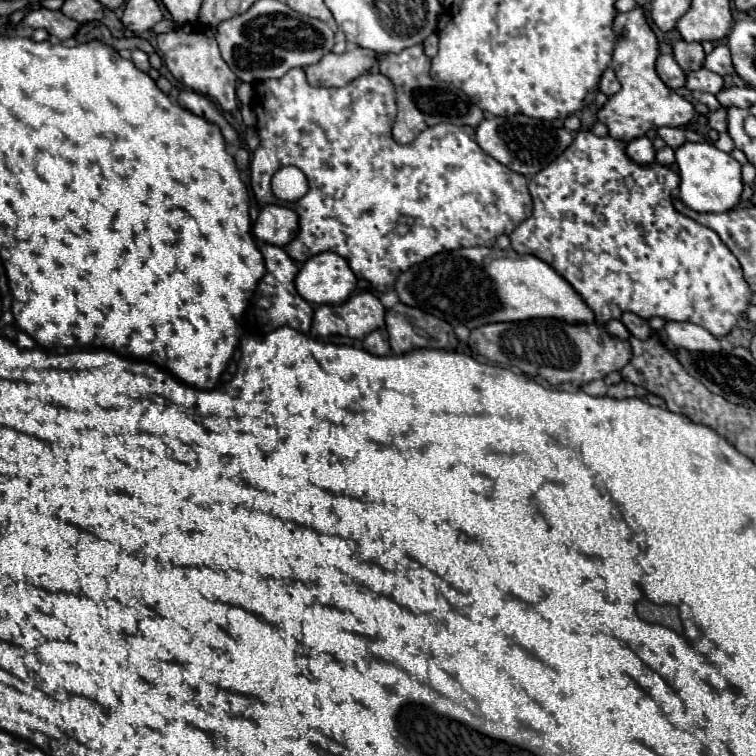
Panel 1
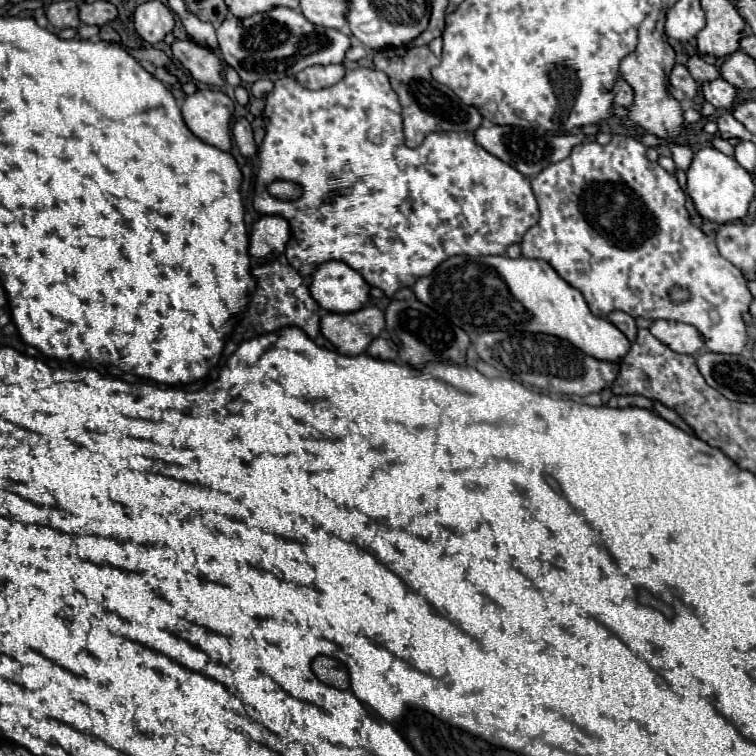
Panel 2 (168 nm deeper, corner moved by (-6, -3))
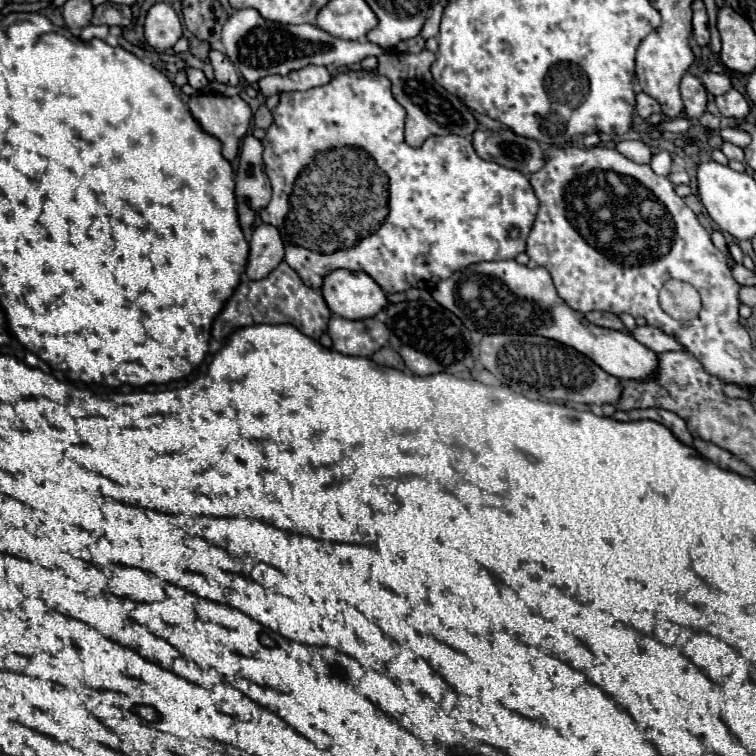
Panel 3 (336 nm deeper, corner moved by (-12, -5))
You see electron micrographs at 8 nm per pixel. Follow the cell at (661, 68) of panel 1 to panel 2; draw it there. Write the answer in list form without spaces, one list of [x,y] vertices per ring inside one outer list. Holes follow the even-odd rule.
[[[676,64],[670,72],[670,94],[682,102],[682,100],[692,100],[696,92],[698,92],[698,86],[690,76],[688,68]]]

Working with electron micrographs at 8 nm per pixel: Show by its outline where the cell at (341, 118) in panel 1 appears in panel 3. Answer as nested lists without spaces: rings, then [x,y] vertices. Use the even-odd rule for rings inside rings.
[[[350,70],[334,76],[332,82],[306,92],[282,92],[272,116],[274,122],[266,130],[266,140],[262,140],[264,166],[272,182],[272,200],[260,210],[260,218],[266,224],[276,226],[279,232],[284,232],[284,216],[288,216],[288,192],[292,192],[292,184],[296,182],[296,176],[300,176],[300,168],[304,168],[304,164],[308,164],[316,152],[324,152],[324,148],[364,148],[376,160],[376,164],[384,168],[390,182],[388,220],[384,220],[384,228],[372,236],[366,236],[364,240],[358,240],[352,248],[348,248],[348,252],[320,256],[320,252],[308,252],[308,248],[292,248],[292,242],[286,240],[284,260],[310,288],[320,290],[326,274],[346,268],[366,272],[388,294],[404,292],[408,288],[434,290],[438,280],[448,278],[456,270],[484,260],[512,260],[516,254],[526,250],[526,238],[532,230],[538,208],[530,180],[522,172],[482,160],[472,148],[472,142],[464,136],[432,136],[420,148],[408,146],[404,142],[406,110],[394,100],[390,80],[386,76],[370,70]]]

